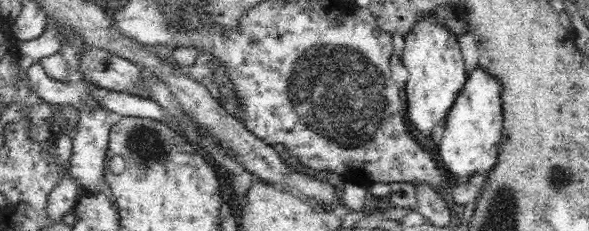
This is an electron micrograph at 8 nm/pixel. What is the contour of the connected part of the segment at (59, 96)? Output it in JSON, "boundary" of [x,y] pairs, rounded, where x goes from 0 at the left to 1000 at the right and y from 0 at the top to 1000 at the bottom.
{"boundary":[[[65,273],[46,303],[42,333],[51,394],[61,403],[68,433],[87,455],[121,446],[131,468],[136,463],[136,424],[144,390],[134,346],[109,364],[100,342],[81,329]]]}

